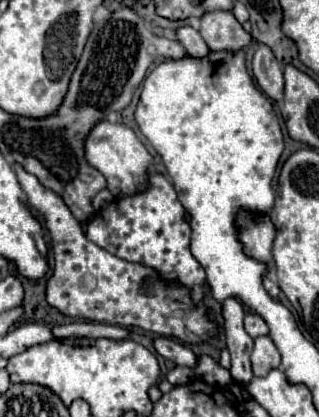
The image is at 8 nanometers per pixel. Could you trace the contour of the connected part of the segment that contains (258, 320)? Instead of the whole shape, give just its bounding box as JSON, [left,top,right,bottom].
[245,314,269,338]

